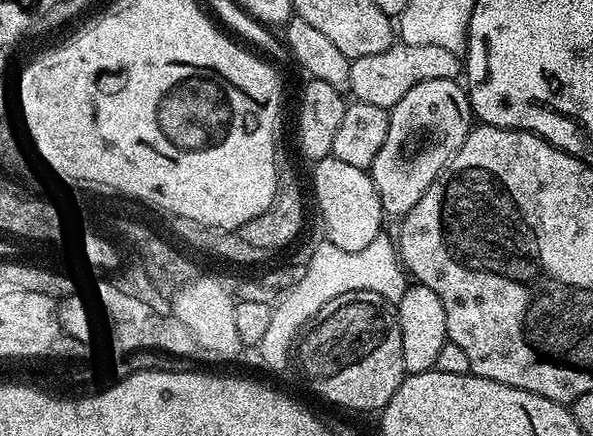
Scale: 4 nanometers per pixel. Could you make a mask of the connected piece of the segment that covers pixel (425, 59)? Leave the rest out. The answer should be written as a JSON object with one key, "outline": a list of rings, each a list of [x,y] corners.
{"outline":[[[397,41],[386,52],[376,52],[374,56],[358,56],[351,59],[350,94],[357,102],[378,104],[378,108],[391,111],[392,107],[414,88],[414,84],[422,84],[422,80],[459,79],[462,74],[461,55],[450,52],[446,48],[438,48],[438,44],[406,44]]]}

